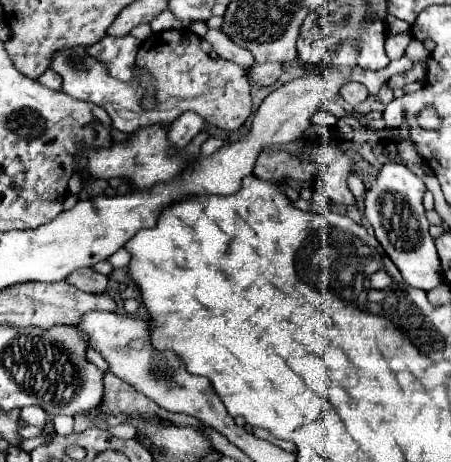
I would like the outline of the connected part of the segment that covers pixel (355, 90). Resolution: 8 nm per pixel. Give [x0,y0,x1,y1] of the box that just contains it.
[339,82,369,106]

